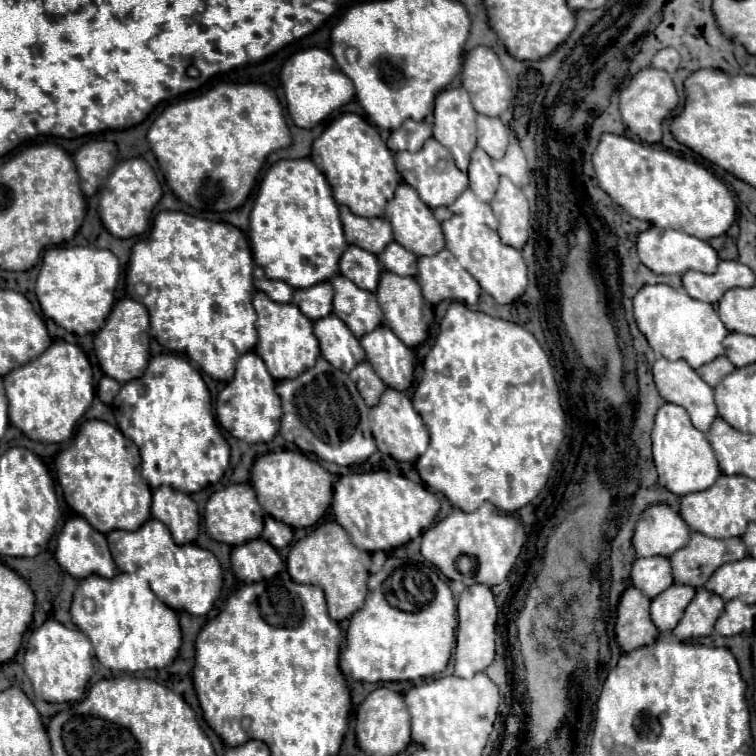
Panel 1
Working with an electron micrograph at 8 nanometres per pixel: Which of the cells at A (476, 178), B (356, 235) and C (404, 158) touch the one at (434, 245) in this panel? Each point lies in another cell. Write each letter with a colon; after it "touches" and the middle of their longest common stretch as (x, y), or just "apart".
A: apart
B: touches (390, 225)
C: touches (418, 195)

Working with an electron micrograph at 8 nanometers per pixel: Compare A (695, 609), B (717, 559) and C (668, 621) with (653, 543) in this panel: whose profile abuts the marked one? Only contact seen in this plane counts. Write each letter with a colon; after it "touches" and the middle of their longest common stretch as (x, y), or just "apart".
A: apart
B: touches (684, 546)
C: apart

